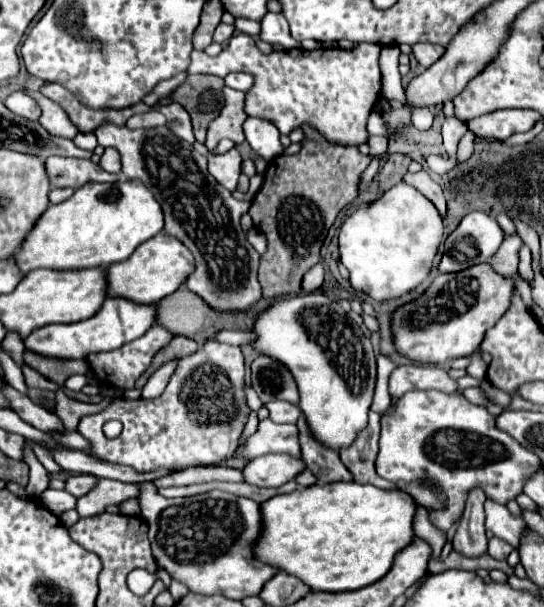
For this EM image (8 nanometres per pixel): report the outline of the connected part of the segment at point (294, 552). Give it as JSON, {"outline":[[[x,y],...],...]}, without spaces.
{"outline":[[[355,481],[297,487],[291,493],[275,495],[261,503],[263,531],[253,545],[253,555],[261,563],[297,577],[311,591],[361,589],[381,579],[391,569],[395,553],[413,539],[413,515],[415,505],[411,503],[411,495],[403,491],[383,491],[371,485],[359,485]]]}

